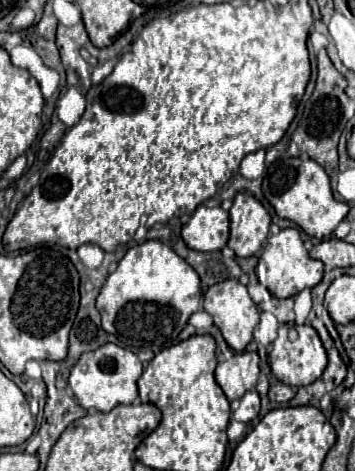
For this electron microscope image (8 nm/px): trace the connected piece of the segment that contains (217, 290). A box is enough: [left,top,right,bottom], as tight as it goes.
[203,279,259,351]

